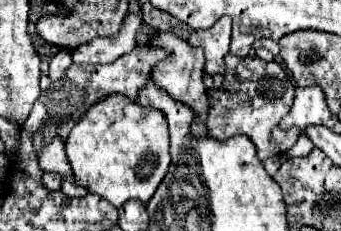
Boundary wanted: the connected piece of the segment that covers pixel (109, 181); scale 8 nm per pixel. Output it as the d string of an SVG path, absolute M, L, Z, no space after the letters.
M111 93L79 117L67 137L65 151L75 181L89 187L89 193L97 193L115 207L129 199L147 203L171 163L167 119L155 107L143 107L121 93Z

